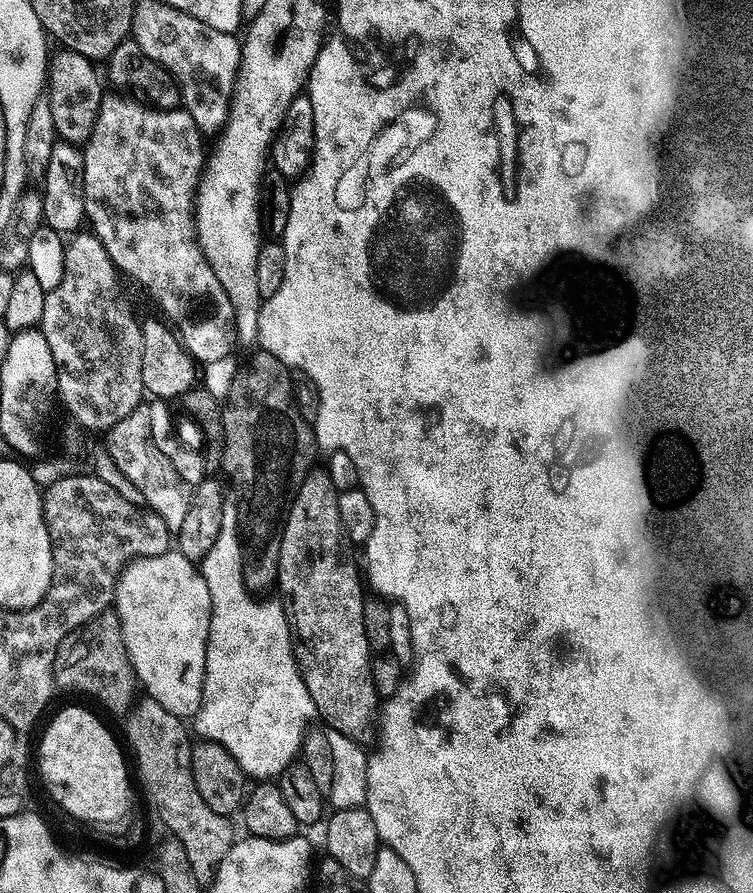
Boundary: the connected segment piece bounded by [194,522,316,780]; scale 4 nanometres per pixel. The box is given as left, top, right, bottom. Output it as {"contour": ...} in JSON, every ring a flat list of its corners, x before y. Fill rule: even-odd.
{"contour":[[235,523,220,527,214,546,199,561,198,567,210,590,212,617,208,623,208,645,204,663,204,685,200,708,194,717,197,737,222,745,238,762,245,777,268,780,279,777,286,765,293,763,301,749,302,722,315,715,313,700,292,652,293,639,279,603,259,604,253,593,242,587,242,545]]}

